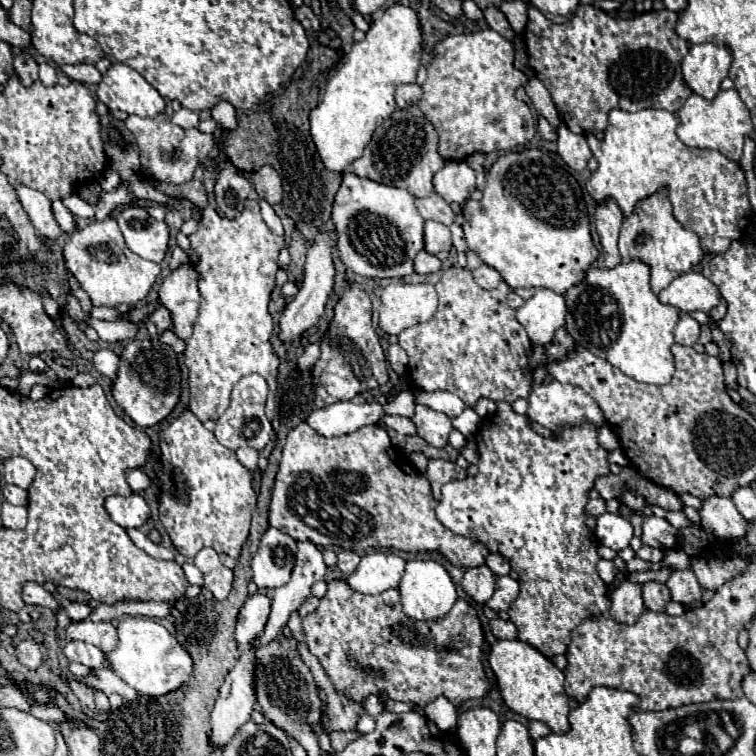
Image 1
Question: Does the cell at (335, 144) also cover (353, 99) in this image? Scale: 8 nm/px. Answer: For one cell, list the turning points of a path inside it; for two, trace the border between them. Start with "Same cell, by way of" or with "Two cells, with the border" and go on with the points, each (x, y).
Same cell, by way of (344, 121)

